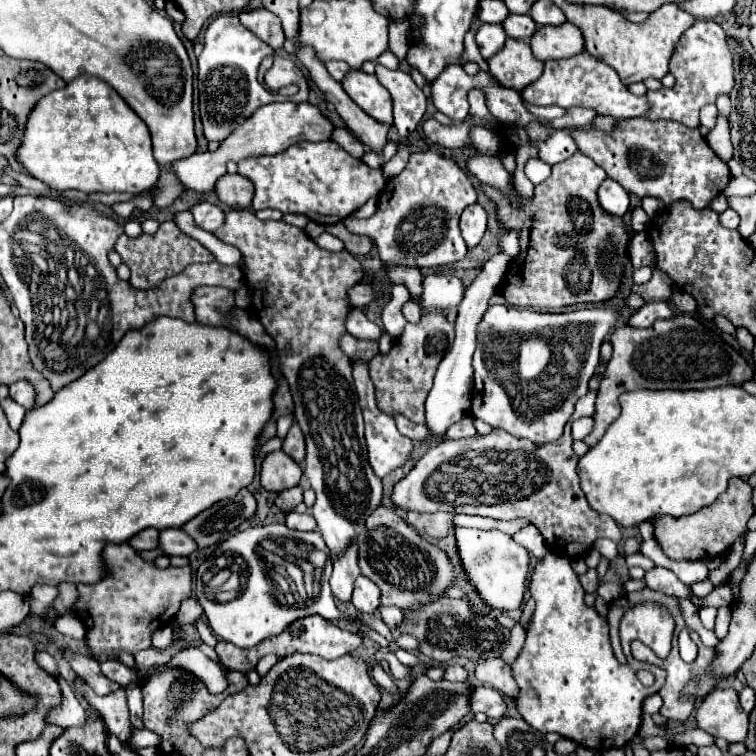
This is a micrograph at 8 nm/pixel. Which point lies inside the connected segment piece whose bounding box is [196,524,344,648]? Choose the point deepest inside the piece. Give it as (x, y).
(257, 614)

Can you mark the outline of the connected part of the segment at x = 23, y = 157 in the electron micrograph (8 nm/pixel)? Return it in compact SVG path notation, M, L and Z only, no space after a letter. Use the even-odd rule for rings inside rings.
M78 76L66 88L54 90L36 102L32 114L28 114L28 126L24 130L24 142L20 150L16 150L16 160L20 166L38 178L40 182L48 184L56 192L66 190L80 190L84 194L94 192L128 192L140 194L152 188L158 182L160 170L152 156L152 140L148 126L144 126L142 118L134 114L134 110L96 76Z

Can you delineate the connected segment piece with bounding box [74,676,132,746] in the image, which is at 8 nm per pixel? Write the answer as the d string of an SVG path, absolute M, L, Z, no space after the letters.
M80 676L74 680L74 686L88 700L88 704L96 708L100 716L104 716L110 734L114 734L122 742L122 746L126 746L126 742L130 742L132 736L132 726L125 689L121 687L107 696L98 696L92 692L92 688L86 686L86 682Z

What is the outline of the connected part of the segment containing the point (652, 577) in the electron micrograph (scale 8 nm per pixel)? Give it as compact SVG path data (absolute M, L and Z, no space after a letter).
M656 566L654 570L646 572L646 582L648 582L648 588L652 590L660 590L660 592L666 592L666 594L672 594L672 596L678 596L678 598L688 598L696 608L702 608L704 606L704 600L700 596L694 596L690 586L684 586L674 572L666 570L666 568L660 568Z

